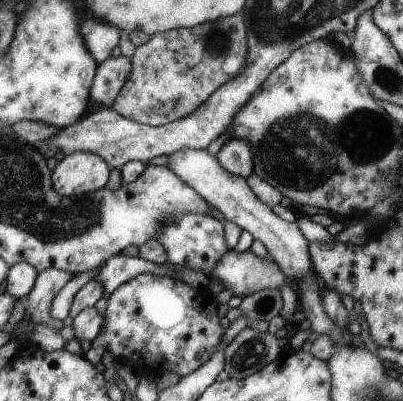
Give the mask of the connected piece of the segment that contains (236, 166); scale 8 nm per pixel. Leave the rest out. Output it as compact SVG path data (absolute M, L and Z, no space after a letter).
M230 139L216 155L219 164L230 174L249 179L254 173L254 149L249 140Z

